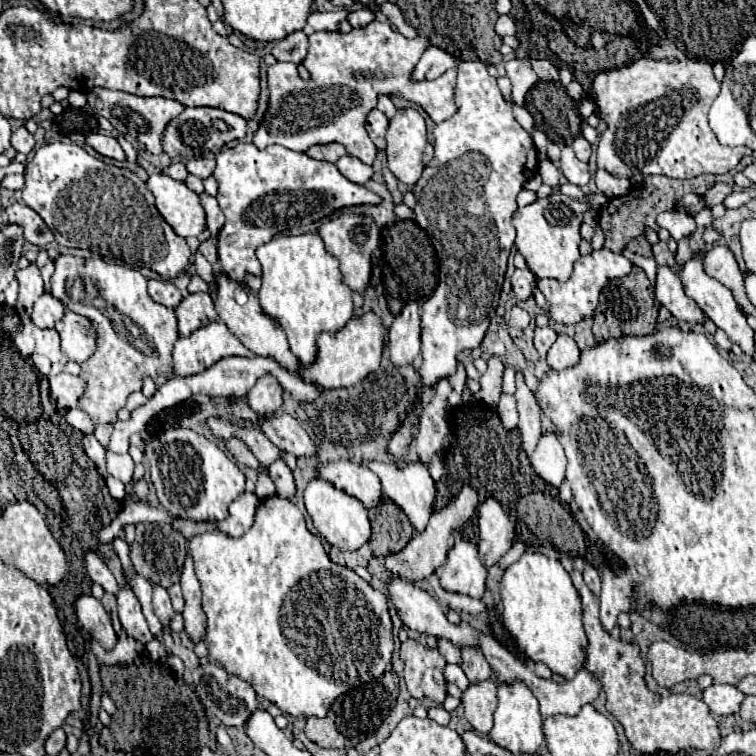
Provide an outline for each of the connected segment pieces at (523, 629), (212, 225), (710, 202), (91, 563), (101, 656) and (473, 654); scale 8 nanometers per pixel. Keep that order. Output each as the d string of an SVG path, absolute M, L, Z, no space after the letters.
M526 550L518 562L514 562L504 570L500 578L500 598L504 606L502 622L506 630L514 636L518 646L524 650L524 654L534 662L544 662L554 674L560 674L566 680L572 680L586 660L588 640L582 626L582 602L564 566L558 560L550 560L540 552Z
M204 192L204 194L200 194L200 200L202 200L202 206L204 206L204 210L206 210L208 230L212 232L212 238L216 238L216 236L218 236L218 232L220 232L220 228L224 226L224 214L222 214L222 210L220 210L220 206L218 206L216 198L208 196L206 192Z
M716 183L711 188L709 188L704 194L704 200L707 206L713 207L720 204L724 198L733 191L733 188L724 183Z
M86 552L86 570L88 570L88 576L92 582L100 584L106 592L110 594L118 594L120 586L114 578L114 574L108 570L108 566L102 562L102 558L94 552Z
M122 634L112 650L102 648L98 642L92 642L92 652L96 654L100 664L130 664L140 652L144 650L144 644L136 642L134 638Z
M462 648L462 660L464 660L462 670L472 684L478 684L478 682L490 678L492 670L490 670L488 662L484 660L480 648Z

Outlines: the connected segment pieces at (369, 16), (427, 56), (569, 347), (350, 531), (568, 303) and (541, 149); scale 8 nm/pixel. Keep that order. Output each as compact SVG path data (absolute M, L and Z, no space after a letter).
M360 8L360 10L352 10L346 18L350 22L352 28L362 28L368 26L374 20L374 12L370 8Z
M428 46L426 52L422 54L422 58L418 60L416 68L412 70L412 80L420 82L420 80L434 80L440 74L444 74L448 68L454 68L458 64L458 60L454 56L450 56L448 52L436 48L436 46Z
M560 334L558 340L552 344L552 348L548 350L548 364L554 370L564 370L564 368L574 366L578 362L578 356L580 356L580 350L574 338Z
M314 478L304 490L304 504L306 504L308 514L314 520L316 530L332 546L338 546L340 550L358 550L362 544L368 542L368 538L370 538L368 510L354 496L348 496L346 492L340 492L338 488L332 488L332 484L328 484L322 478Z
M602 248L602 250L594 250L588 256L580 256L574 264L574 272L570 280L562 284L556 280L552 280L552 284L544 284L544 280L538 280L538 288L548 302L548 314L552 320L560 324L578 324L580 320L590 318L594 314L594 310L598 308L600 292L608 284L608 280L616 276L626 276L630 270L632 270L632 262L624 254L616 254Z
M534 126L534 132L533 132L533 142L534 145L537 149L537 154L538 154L538 160L542 161L546 159L546 148L547 144L549 142L546 134L542 132L542 130L538 129L536 126Z

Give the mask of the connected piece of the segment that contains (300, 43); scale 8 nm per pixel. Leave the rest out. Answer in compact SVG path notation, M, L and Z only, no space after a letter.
M302 30L288 34L284 40L274 42L272 54L276 60L282 62L294 62L300 64L308 52L309 42L306 34Z

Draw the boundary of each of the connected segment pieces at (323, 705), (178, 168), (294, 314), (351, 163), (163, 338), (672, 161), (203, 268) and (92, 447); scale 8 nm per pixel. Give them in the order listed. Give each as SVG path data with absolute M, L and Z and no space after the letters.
M278 496L262 500L258 510L256 510L256 520L254 520L252 528L240 538L232 538L232 536L228 536L220 530L202 532L202 534L192 536L190 556L194 560L194 572L196 572L196 576L202 584L202 606L204 606L204 612L208 616L208 632L204 636L208 656L214 658L218 664L222 664L228 672L234 672L236 676L254 684L256 694L260 698L266 698L272 704L276 704L282 712L288 712L292 716L324 718L330 704L338 696L342 696L344 692L352 690L358 684L364 684L368 680L374 680L374 678L382 676L388 670L390 660L392 660L392 652L394 652L394 642L392 642L392 620L390 620L390 614L388 614L386 596L382 592L374 590L368 582L364 582L354 570L350 570L346 566L340 566L340 564L334 564L328 558L328 554L324 552L322 542L318 540L318 536L314 536L306 528L304 514L290 500L282 500Z
M176 160L176 162L172 162L172 164L170 164L170 168L166 170L166 174L168 174L168 176L172 176L174 180L186 180L186 176L188 176L188 170L186 170L184 162Z
M318 234L274 236L270 242L262 244L256 250L256 256L262 264L262 288L258 292L260 308L264 310L264 314L272 316L280 324L280 328L286 332L290 350L298 358L300 368L308 368L310 364L316 362L316 338L318 338L318 334L338 332L354 316L352 290L342 282L342 274L338 270L338 260L326 252L324 242Z
M342 156L342 158L336 162L336 168L338 168L348 180L352 180L352 182L356 182L356 184L368 182L368 180L372 178L372 174L374 174L372 166L364 164L362 160L358 160L358 158L354 158L354 156Z
M70 254L58 256L54 266L52 296L68 310L92 320L98 340L96 352L80 364L78 376L86 386L76 408L84 410L94 426L114 424L118 420L116 412L126 406L126 398L132 392L142 388L144 378L156 378L158 374L164 378L172 376L172 346L180 338L174 310L154 302L146 292L148 280L130 266L106 262L100 256L86 259Z
M650 56L646 58L640 58L624 68L616 68L616 70L610 70L610 72L600 72L594 80L594 110L600 112L600 118L608 124L608 128L602 132L600 136L600 144L598 144L598 168L604 168L608 170L610 174L614 176L620 176L620 178L632 178L632 176L654 176L654 174L662 174L662 176L668 176L668 178L694 178L694 176L702 176L702 174L726 174L730 170L736 168L736 164L740 162L742 156L750 156L752 150L748 150L746 146L740 146L740 148L730 148L730 146L722 146L714 132L710 130L708 126L708 110L710 110L710 104L716 100L718 92L720 92L720 82L716 82L714 74L712 74L712 66L708 62L702 62L702 60L652 60Z
M196 250L196 254L194 254L194 264L196 264L196 274L208 282L208 286L210 286L210 296L216 298L216 282L214 282L212 266L210 266L210 262L208 262L198 250Z
M84 434L82 442L84 442L84 452L86 452L88 458L96 464L100 476L106 476L106 458L104 458L104 452L106 452L106 450L100 446L100 442L98 442L92 434Z

